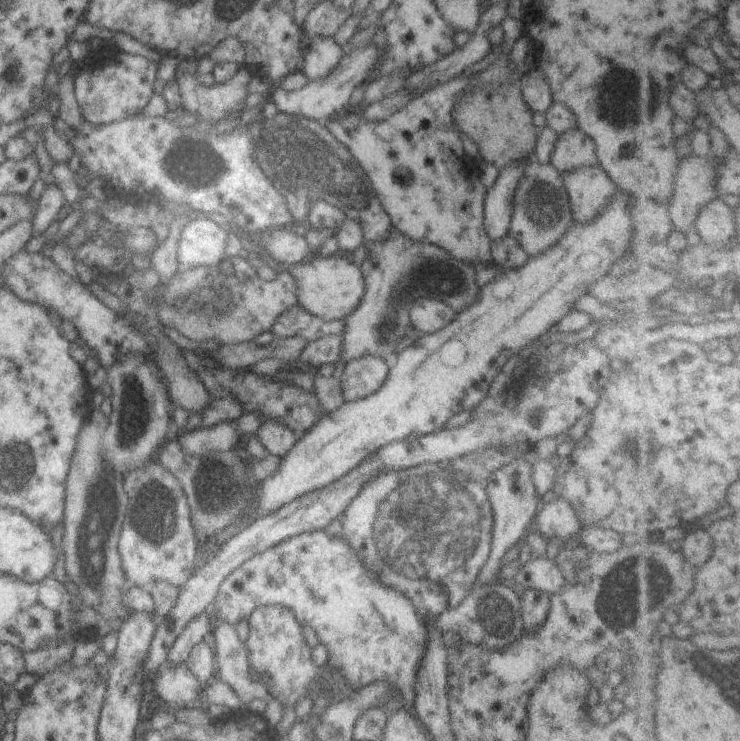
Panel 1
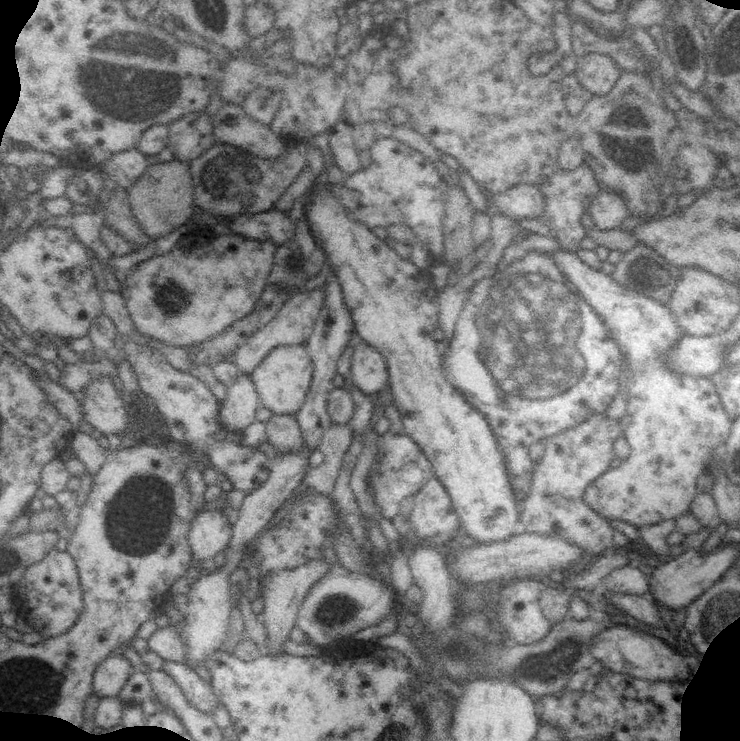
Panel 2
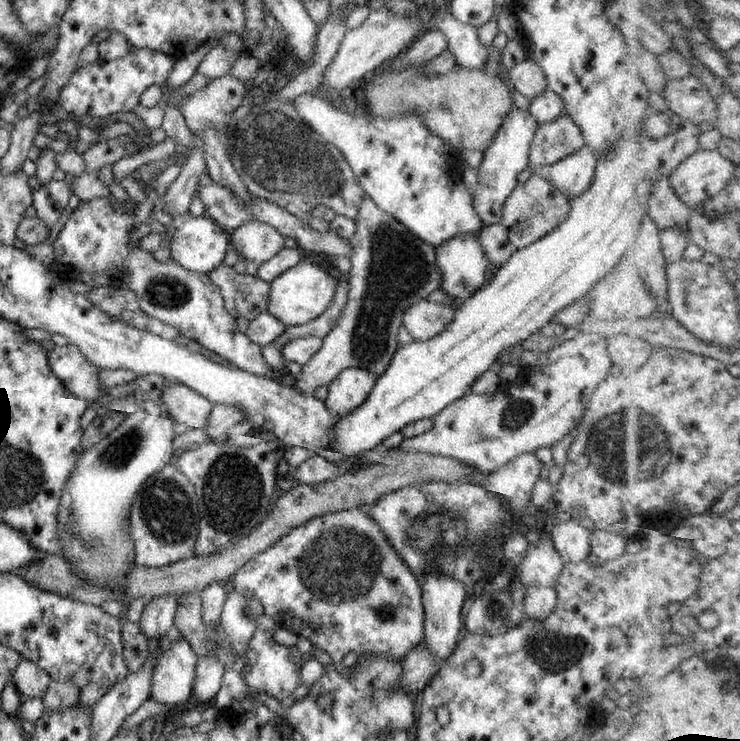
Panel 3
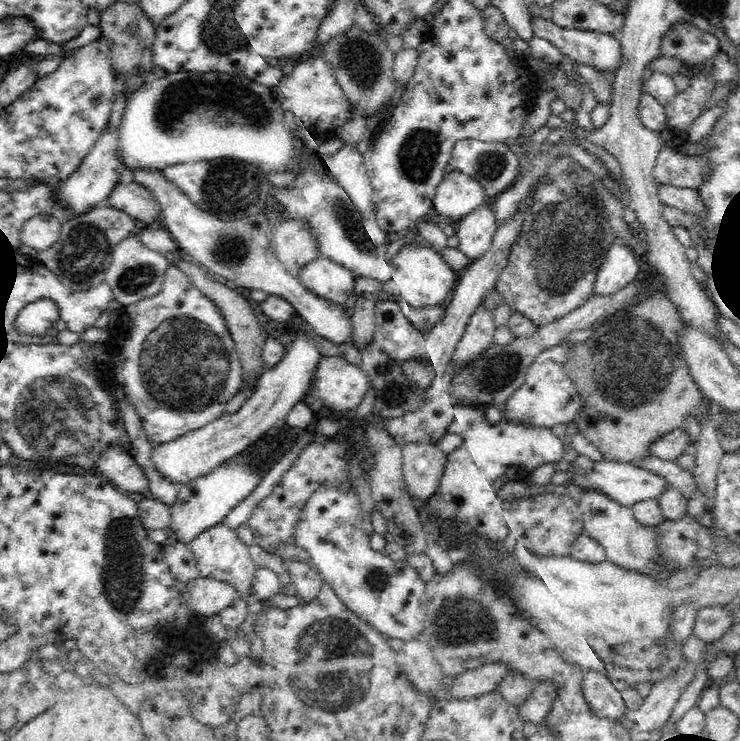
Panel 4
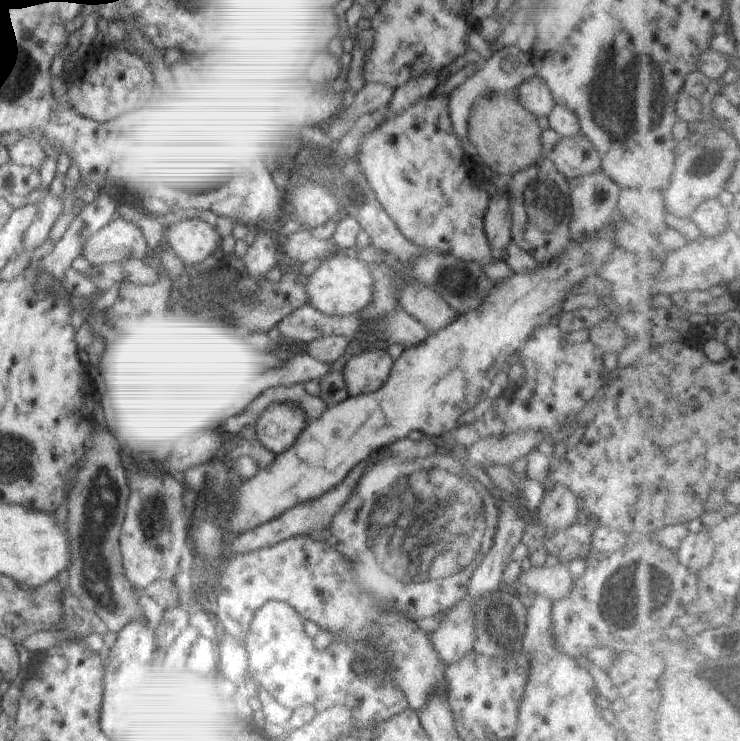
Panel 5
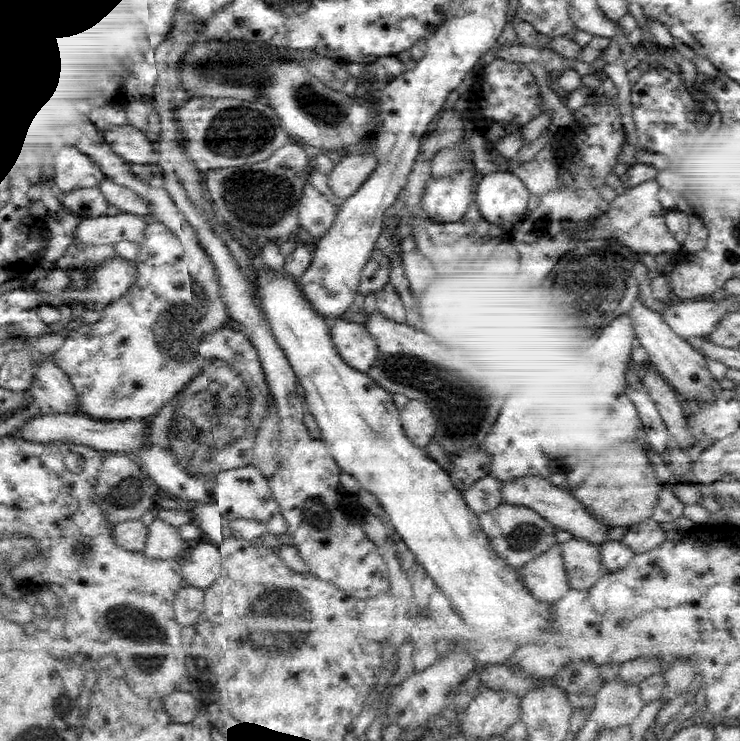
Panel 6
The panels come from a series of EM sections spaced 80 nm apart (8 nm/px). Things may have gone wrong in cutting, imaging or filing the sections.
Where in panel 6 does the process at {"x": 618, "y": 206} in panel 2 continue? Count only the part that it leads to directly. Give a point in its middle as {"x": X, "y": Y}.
{"x": 164, "y": 541}

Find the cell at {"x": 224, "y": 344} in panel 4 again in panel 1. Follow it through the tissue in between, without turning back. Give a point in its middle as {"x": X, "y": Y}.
{"x": 372, "y": 634}

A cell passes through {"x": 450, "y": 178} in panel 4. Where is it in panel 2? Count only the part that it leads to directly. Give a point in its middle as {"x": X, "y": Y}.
{"x": 210, "y": 534}

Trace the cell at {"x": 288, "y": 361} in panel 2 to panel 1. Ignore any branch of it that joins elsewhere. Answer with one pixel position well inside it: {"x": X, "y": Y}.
{"x": 329, "y": 288}

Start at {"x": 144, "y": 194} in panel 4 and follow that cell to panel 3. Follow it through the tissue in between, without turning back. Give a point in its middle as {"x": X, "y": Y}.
{"x": 158, "y": 616}

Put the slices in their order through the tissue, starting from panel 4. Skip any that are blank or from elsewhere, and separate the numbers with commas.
4, 3, 6, 1, 5, 2

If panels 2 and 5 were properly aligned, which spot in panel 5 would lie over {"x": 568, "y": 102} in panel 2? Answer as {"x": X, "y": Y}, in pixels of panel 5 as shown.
{"x": 664, "y": 529}

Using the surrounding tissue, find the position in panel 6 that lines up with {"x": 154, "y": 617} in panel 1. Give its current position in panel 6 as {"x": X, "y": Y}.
{"x": 136, "y": 158}

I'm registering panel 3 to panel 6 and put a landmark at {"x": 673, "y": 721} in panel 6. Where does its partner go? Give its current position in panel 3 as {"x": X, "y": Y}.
{"x": 708, "y": 47}

